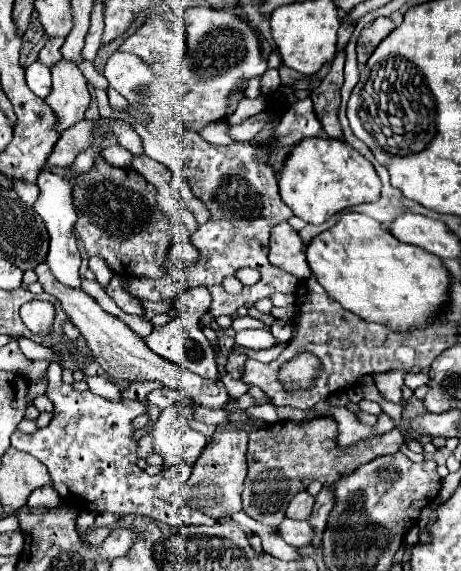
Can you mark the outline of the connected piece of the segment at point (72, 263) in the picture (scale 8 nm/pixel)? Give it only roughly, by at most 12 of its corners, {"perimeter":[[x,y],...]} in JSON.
{"perimeter":[[40,173],[36,213],[50,235],[46,263],[80,287],[72,181]]}

